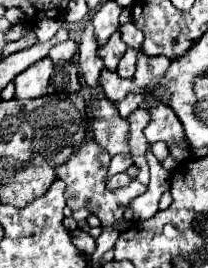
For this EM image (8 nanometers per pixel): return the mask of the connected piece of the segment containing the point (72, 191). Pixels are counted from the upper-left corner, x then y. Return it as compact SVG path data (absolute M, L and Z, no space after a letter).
M87 140L71 154L71 158L65 164L61 164L57 168L57 178L67 184L65 200L67 200L67 206L71 210L87 208L91 214L95 214L101 220L103 228L115 228L117 232L121 232L121 230L127 228L125 226L125 218L123 218L123 210L129 206L129 202L133 198L141 196L147 188L141 182L133 180L129 186L109 190L105 180L110 161L110 155L105 150L101 150L101 146L97 146L93 140Z

